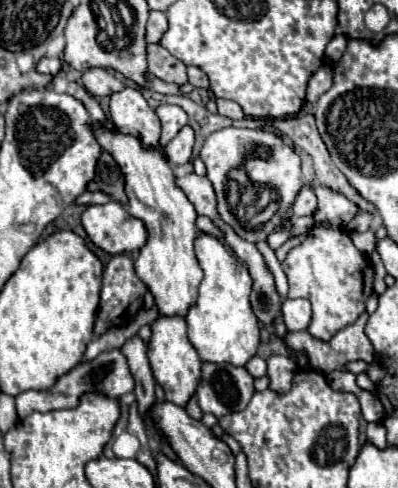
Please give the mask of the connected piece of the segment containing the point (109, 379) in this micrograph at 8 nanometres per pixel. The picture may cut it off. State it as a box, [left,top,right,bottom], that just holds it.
[16,348,136,418]

